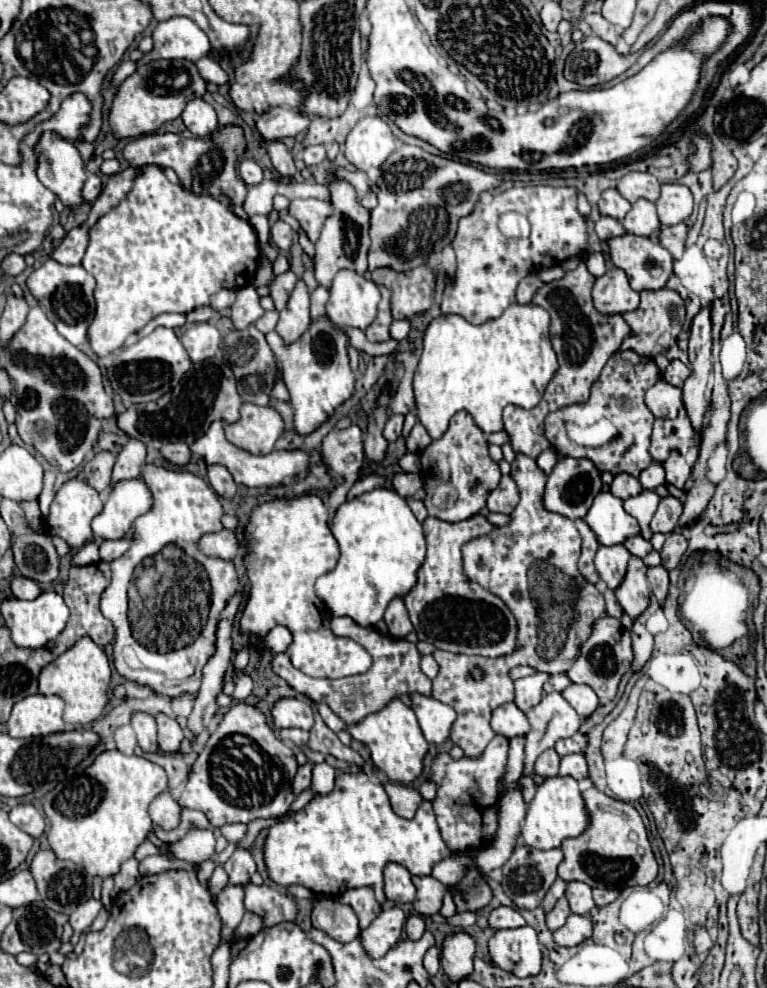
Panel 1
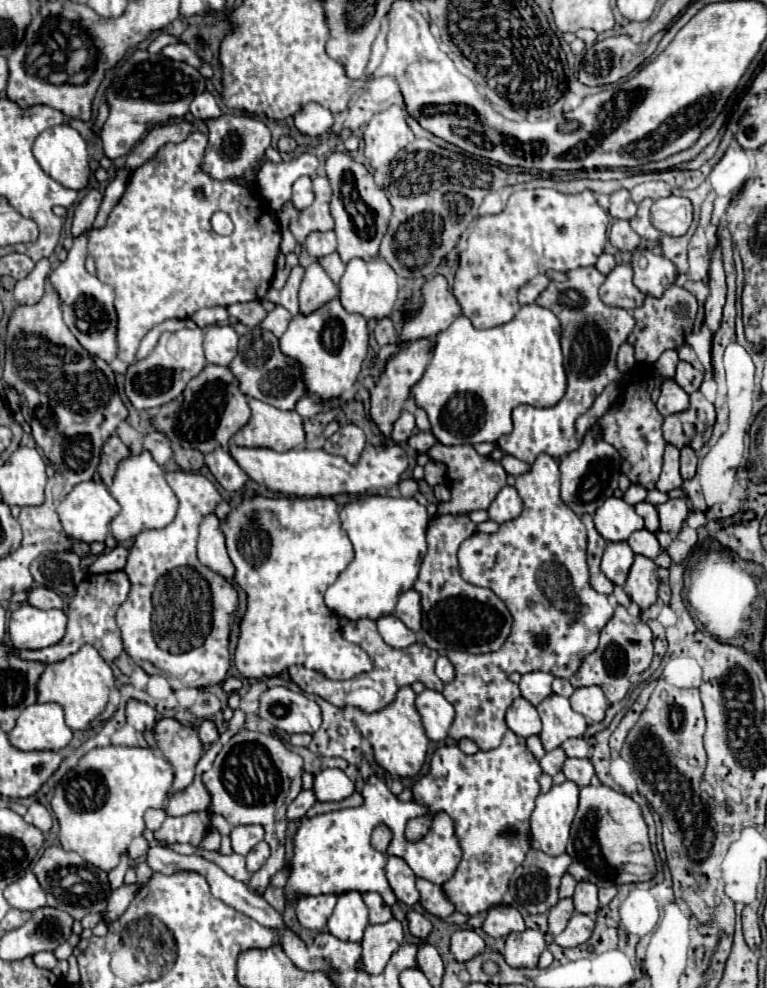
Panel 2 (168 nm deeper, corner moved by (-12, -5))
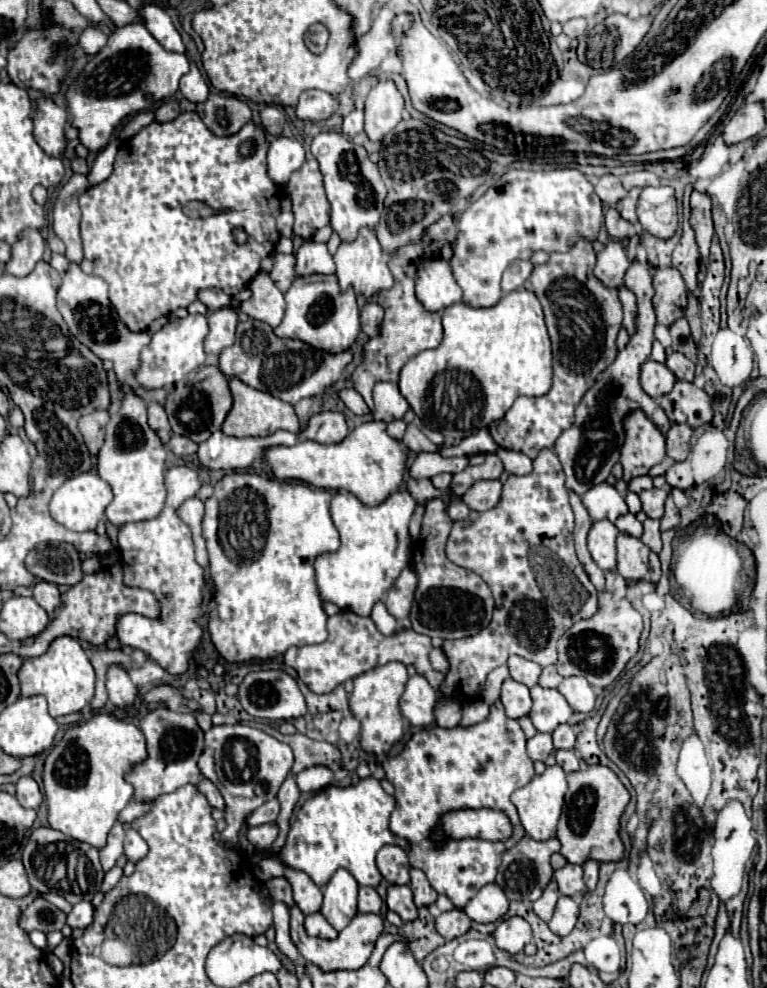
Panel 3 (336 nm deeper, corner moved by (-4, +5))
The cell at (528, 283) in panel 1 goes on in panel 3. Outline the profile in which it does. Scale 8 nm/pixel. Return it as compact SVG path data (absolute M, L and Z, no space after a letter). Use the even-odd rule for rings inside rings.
M527 260L511 262L511 266L503 272L503 282L501 282L503 294L509 294L513 290L523 288L523 282L529 278L531 272L533 272L533 264L531 262L527 262Z

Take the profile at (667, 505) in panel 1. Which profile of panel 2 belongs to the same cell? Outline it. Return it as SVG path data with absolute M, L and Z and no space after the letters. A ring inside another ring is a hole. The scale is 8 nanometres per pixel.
M675 498L675 500L667 500L665 504L659 504L657 512L659 512L661 530L669 534L677 534L689 514L689 504L685 498Z

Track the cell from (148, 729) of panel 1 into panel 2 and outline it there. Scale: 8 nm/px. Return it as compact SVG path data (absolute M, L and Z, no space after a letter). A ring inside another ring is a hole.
M129 700L125 714L127 714L127 724L135 726L135 730L139 732L145 732L155 726L155 710L145 702Z

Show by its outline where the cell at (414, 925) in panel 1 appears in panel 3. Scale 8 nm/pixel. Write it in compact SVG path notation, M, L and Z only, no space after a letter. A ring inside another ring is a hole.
M391 886L385 902L387 902L391 912L401 916L403 922L413 922L419 916L419 910L413 902L413 894L411 894L409 886Z

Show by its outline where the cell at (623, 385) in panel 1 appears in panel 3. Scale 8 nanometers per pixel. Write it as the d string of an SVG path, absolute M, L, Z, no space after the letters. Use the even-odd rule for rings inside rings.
M631 410L625 416L625 444L619 462L623 464L623 480L647 476L649 468L665 458L665 436L645 418L643 410Z

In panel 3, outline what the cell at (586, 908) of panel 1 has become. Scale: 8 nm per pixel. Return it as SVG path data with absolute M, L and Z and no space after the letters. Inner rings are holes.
M567 864L565 868L555 872L555 880L559 884L559 892L563 896L575 896L577 892L587 892L583 882L583 868L575 864Z

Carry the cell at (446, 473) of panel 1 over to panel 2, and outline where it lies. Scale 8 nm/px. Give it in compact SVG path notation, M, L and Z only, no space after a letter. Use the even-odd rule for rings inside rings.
M435 444L427 456L435 462L443 462L447 466L447 484L451 486L451 500L449 502L441 502L437 506L439 514L467 514L473 510L485 510L491 500L497 496L497 492L505 486L507 474L503 470L501 464L487 460L485 456L479 456L475 452L475 448L471 444L463 444L463 446L443 446L443 444Z

